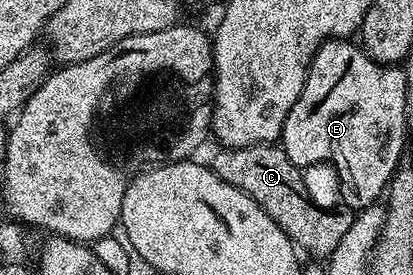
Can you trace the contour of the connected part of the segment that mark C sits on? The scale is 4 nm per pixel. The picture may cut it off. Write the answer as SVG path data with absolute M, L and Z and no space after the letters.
M275 143L251 144L245 148L219 149L213 160L210 160L212 171L222 178L222 182L230 182L242 194L254 198L258 206L286 233L301 253L309 252L312 258L327 258L331 255L346 230L350 230L353 213L348 210L331 212L328 208L319 208L308 193L308 184L304 181L305 173L286 158L283 147Z

